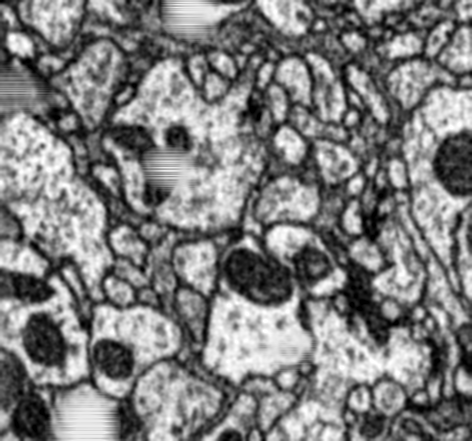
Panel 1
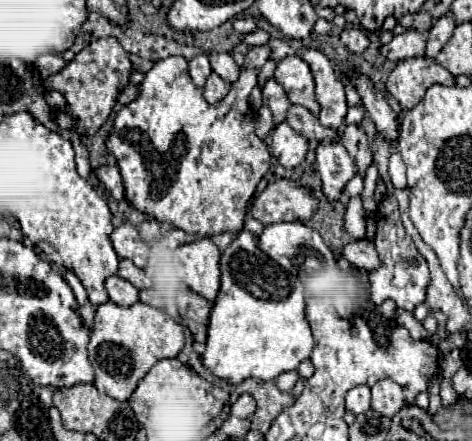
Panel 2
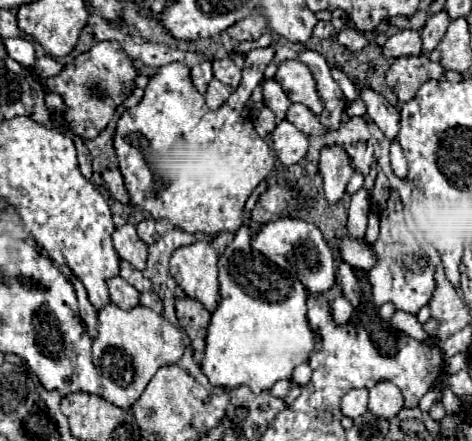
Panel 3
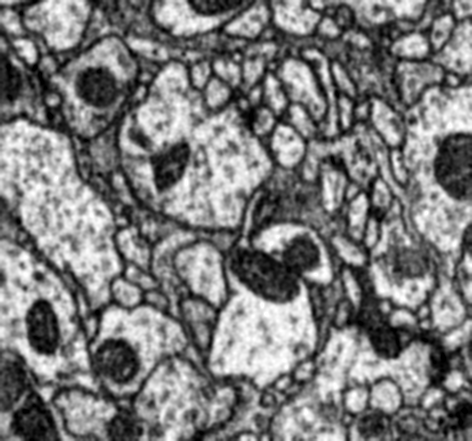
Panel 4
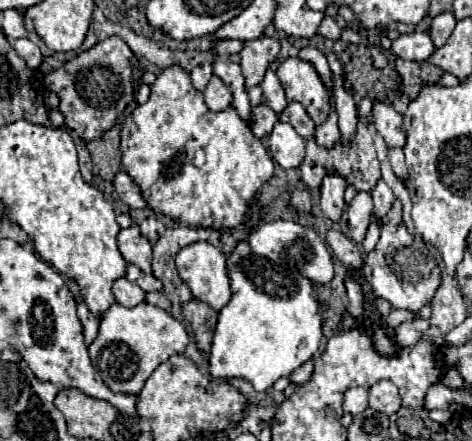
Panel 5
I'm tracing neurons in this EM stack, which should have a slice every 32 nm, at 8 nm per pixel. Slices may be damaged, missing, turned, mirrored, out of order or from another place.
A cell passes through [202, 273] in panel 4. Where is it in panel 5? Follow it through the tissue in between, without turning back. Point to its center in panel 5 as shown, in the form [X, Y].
[201, 266]

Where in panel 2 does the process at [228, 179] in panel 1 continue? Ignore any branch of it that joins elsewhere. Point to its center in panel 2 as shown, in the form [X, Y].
[196, 165]

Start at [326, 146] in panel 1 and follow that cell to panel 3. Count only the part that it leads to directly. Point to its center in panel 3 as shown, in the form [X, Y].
[335, 164]

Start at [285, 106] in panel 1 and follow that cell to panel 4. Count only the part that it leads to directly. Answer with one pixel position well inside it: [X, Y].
[274, 96]

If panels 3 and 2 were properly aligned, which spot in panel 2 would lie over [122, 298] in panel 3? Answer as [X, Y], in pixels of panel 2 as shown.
[123, 297]

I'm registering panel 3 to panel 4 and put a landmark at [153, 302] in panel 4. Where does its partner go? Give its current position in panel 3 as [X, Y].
[150, 305]

